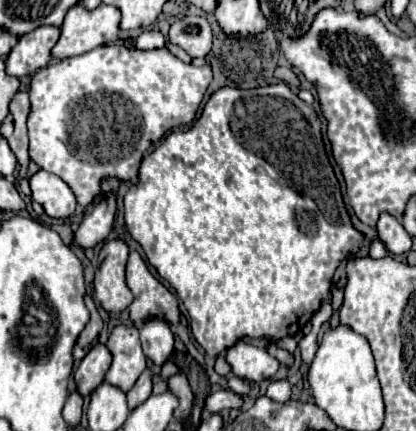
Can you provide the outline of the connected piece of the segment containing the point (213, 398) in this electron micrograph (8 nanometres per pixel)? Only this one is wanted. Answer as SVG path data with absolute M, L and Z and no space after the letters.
M218 390L206 398L204 414L216 414L216 412L232 410L232 408L240 408L240 406L242 406L242 398L238 394L234 394L232 390Z

